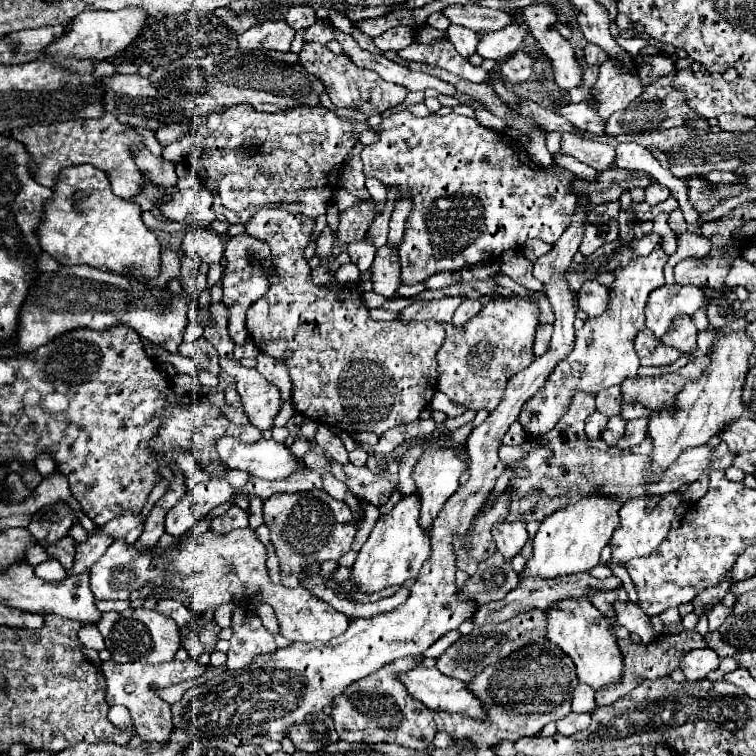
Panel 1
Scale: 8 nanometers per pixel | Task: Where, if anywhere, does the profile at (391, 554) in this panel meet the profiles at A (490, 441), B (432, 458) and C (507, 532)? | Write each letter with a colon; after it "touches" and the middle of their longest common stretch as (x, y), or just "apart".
A: touches (427, 558)
B: touches (419, 515)
C: apart

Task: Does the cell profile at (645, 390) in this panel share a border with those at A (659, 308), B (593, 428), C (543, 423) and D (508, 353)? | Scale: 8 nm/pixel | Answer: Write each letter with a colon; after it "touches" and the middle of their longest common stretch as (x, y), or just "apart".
A: apart
B: apart
C: touches (628, 378)
D: apart

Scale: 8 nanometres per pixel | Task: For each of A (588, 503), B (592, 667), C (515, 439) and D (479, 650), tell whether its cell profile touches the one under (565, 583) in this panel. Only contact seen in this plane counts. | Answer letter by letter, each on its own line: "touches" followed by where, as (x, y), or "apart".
A: touches (554, 576)
B: touches (566, 597)
C: apart
D: touches (510, 618)

